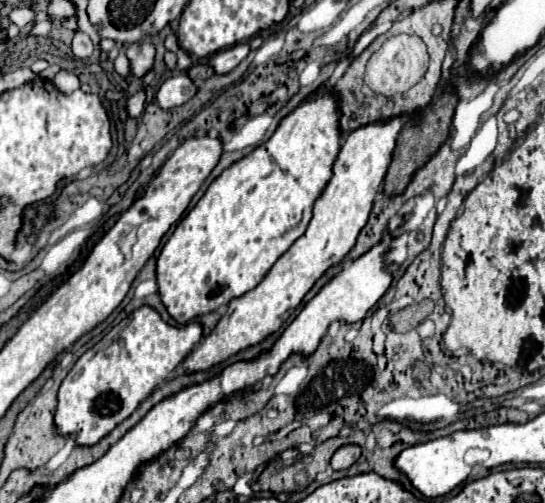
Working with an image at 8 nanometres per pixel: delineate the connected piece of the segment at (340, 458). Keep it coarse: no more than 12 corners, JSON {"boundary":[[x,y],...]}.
{"boundary":[[342,445],[332,455],[332,469],[348,469],[360,457],[358,445]]}

